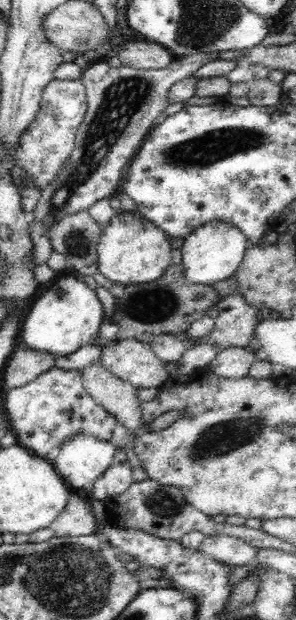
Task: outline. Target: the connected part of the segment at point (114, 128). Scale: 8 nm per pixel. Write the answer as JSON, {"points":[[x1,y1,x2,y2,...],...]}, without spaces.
{"points":[[194,52,176,57,167,68,139,70,125,65,115,68,105,59,93,58,84,68,82,83,86,87,87,110,75,138,75,148,59,168,55,180,42,188,41,196,32,210,30,237,33,248,30,259,33,264,47,263,54,250,49,243,49,228,55,220,75,212,87,211,104,198,119,191,123,174,147,134,155,125,155,118,169,106,167,96,179,80,191,74,203,64,215,60,215,53]]}

